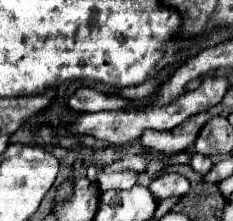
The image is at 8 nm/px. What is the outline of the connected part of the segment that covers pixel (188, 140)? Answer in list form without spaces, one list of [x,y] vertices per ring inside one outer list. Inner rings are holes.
[[[197,115],[197,117],[191,117],[189,121],[185,121],[185,125],[179,125],[175,129],[171,129],[171,131],[145,131],[141,135],[139,143],[153,153],[153,161],[147,167],[147,173],[155,175],[163,167],[163,163],[157,161],[159,153],[167,153],[167,155],[169,153],[181,153],[189,145],[193,145],[201,125],[203,125],[201,115]]]

